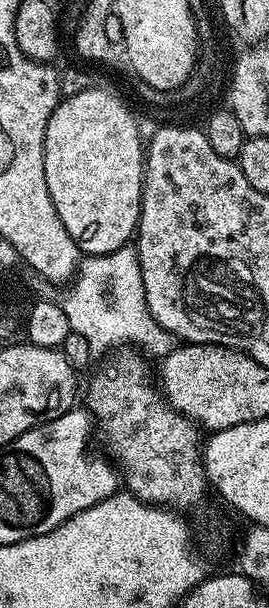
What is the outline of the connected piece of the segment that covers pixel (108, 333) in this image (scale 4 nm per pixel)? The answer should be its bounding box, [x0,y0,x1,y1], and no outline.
[60,246,176,358]

